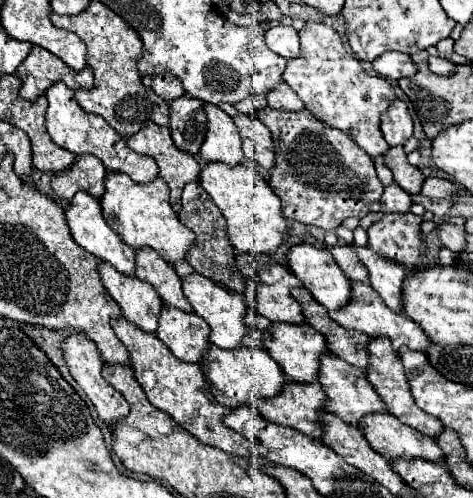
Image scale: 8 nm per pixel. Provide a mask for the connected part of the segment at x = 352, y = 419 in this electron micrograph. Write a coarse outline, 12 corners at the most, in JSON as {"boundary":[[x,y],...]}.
{"boundary":[[324,356],[320,364],[326,410],[346,424],[384,412],[386,402],[366,374]]}

